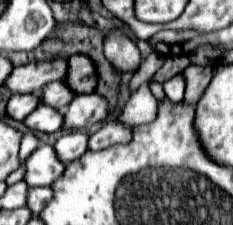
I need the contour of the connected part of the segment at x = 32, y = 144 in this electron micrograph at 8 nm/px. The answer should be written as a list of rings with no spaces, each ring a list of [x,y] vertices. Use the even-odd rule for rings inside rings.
[[[28,132],[23,135],[22,145],[20,145],[20,151],[22,151],[22,162],[28,159],[32,155],[32,151],[36,151],[40,145],[40,139],[32,132]]]

